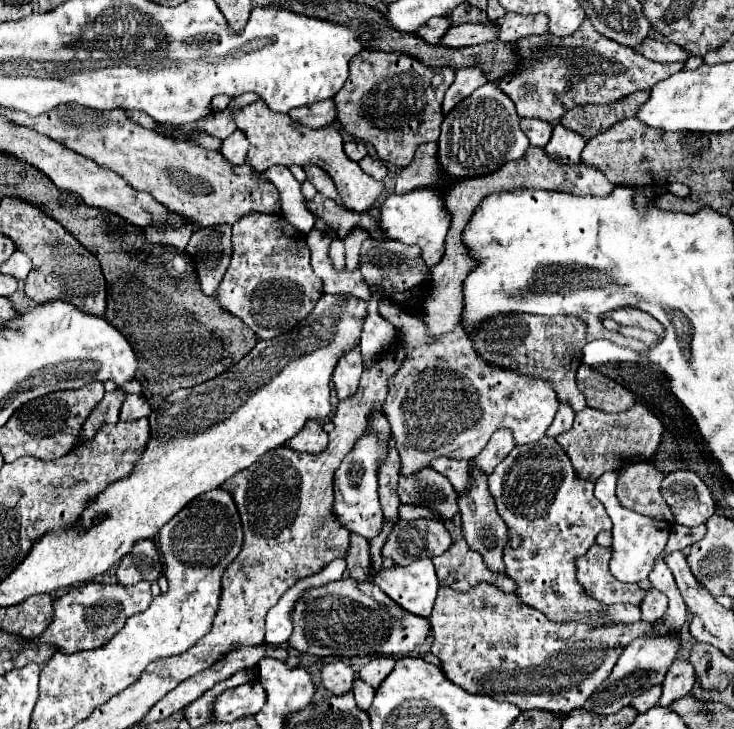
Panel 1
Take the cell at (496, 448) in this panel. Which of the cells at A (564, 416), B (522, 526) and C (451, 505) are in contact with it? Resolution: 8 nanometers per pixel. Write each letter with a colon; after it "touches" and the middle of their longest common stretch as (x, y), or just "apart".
A: apart
B: touches (502, 461)
C: apart

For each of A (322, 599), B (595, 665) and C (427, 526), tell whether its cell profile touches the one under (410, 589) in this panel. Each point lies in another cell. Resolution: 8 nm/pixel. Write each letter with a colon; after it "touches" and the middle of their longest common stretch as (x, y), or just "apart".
A: touches (397, 602)
B: touches (434, 601)
C: touches (412, 562)

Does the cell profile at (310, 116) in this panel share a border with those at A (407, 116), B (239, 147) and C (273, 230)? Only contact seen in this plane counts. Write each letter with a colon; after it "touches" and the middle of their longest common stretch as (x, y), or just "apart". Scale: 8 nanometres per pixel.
A: touches (335, 109)
B: apart
C: apart

